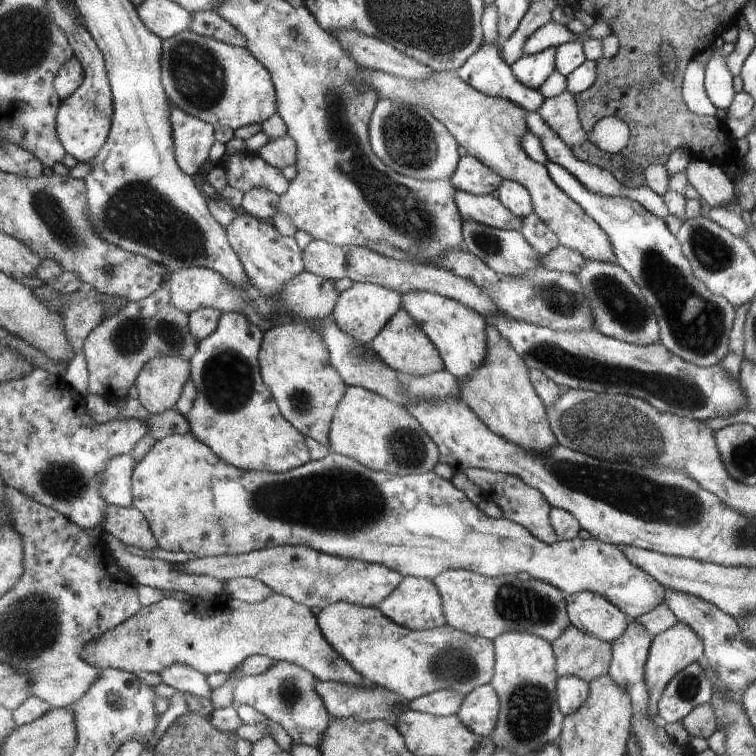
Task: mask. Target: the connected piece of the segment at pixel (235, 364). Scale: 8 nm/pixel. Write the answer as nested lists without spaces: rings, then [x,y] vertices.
[[[241,312],[222,314],[217,331],[200,342],[198,354],[190,361],[190,379],[195,382],[198,392],[195,406],[186,418],[192,434],[232,466],[243,471],[283,474],[307,465],[311,461],[311,452],[305,444],[305,436],[283,417],[274,395],[263,381],[259,361],[263,340],[261,328]]]

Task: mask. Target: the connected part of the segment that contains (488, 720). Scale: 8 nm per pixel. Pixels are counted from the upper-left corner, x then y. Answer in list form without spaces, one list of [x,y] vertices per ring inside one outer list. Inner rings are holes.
[[[492,684],[476,689],[464,698],[458,718],[481,737],[491,737],[498,726],[501,703]]]

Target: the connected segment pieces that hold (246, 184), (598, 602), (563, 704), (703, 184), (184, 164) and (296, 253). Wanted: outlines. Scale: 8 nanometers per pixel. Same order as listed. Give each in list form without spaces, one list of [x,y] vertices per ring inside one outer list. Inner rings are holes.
[[[249,151],[230,155],[229,161],[222,167],[226,172],[227,185],[243,194],[255,188],[265,188],[281,197],[292,184],[283,176],[281,169]]]
[[[581,592],[565,598],[570,625],[604,642],[614,642],[626,630],[629,620],[602,595]]]
[[[573,676],[557,678],[557,704],[563,716],[575,713],[589,697],[589,684]]]
[[[691,156],[684,172],[686,182],[711,209],[725,207],[736,200],[736,190],[719,165]]]
[[[172,101],[170,122],[177,163],[185,174],[195,177],[201,172],[201,166],[211,160],[210,151],[217,142],[217,128],[186,114]]]
[[[239,210],[238,218],[226,229],[231,246],[238,252],[248,278],[266,297],[279,293],[296,277],[306,272],[304,250],[299,248],[297,240],[281,234],[279,230],[267,221],[261,221],[255,216]]]

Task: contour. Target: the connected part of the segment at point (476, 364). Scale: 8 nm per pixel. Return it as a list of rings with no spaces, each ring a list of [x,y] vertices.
[[[414,291],[403,295],[402,309],[417,322],[421,330],[435,344],[442,356],[445,369],[458,380],[469,377],[476,369],[486,364],[486,355],[489,353],[486,329],[489,325],[475,310],[457,300],[428,291]]]

